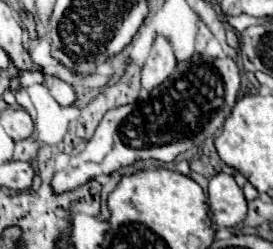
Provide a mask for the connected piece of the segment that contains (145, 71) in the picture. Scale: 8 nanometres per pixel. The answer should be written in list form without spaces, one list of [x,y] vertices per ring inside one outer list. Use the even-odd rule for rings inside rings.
[[[158,36],[142,68],[142,88],[152,90],[152,86],[158,86],[160,82],[164,82],[164,78],[168,78],[172,70],[176,70],[176,56],[174,56],[172,44],[164,36]]]

